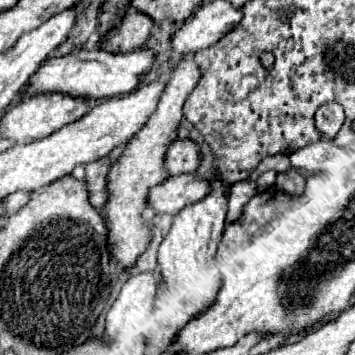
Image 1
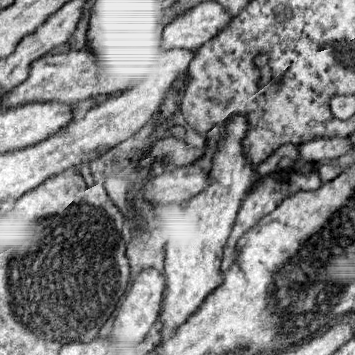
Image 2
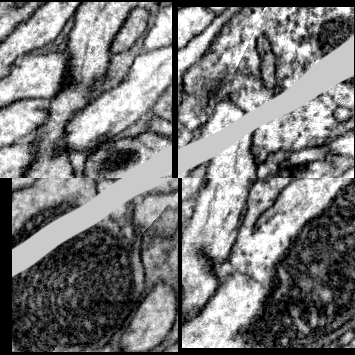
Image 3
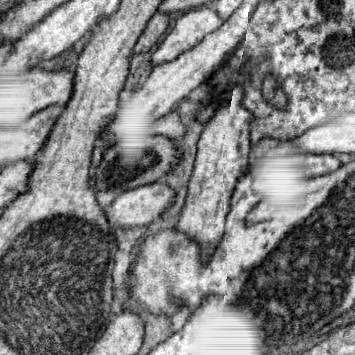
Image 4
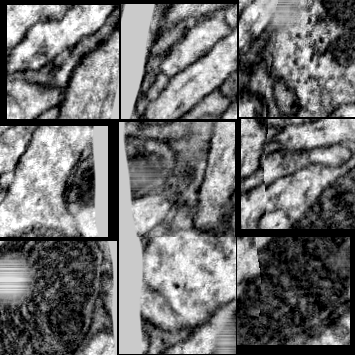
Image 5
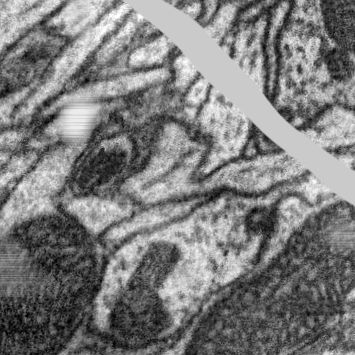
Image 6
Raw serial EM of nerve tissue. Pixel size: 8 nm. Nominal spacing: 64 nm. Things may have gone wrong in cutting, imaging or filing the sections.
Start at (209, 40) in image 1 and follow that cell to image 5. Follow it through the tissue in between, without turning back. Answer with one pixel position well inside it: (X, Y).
(202, 39)

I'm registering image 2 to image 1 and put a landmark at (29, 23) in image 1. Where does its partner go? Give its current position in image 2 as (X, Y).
(26, 23)

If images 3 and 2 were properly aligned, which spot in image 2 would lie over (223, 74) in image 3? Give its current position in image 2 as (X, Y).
(229, 71)

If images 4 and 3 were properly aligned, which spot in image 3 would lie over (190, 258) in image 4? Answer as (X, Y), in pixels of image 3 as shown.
(210, 243)

